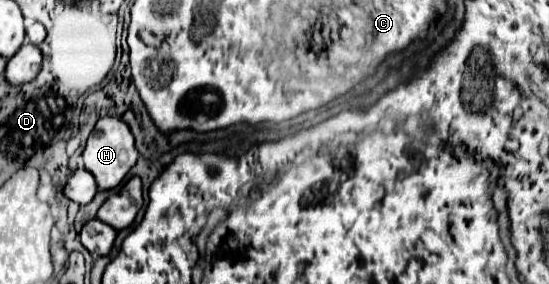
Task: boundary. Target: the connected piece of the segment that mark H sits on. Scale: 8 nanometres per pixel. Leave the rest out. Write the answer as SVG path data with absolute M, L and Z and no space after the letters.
M106 115L106 117L98 119L94 131L90 133L86 149L82 153L82 161L84 161L84 167L96 177L98 189L112 189L112 187L120 185L120 181L126 177L126 173L134 167L138 155L140 153L134 147L134 137L132 137L130 127L122 119Z

